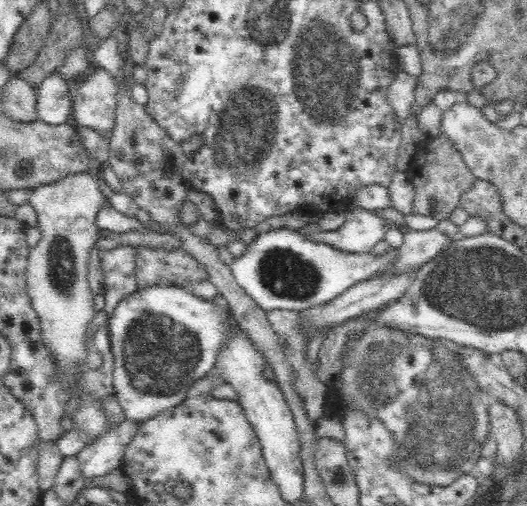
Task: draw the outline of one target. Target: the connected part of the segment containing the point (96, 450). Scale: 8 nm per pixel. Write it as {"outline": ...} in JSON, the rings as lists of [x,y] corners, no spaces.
{"outline":[[[125,420],[118,424],[118,429],[114,429],[113,433],[106,433],[106,437],[102,437],[97,444],[84,446],[73,455],[78,473],[85,483],[122,466],[125,445],[131,440],[135,429],[135,423]]]}

